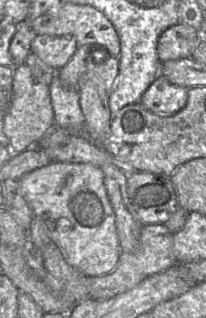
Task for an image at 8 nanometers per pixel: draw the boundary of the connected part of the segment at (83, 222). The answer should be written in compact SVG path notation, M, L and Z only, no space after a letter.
M51 162L22 176L19 187L21 195L32 208L34 217L45 222L51 241L58 246L68 264L88 277L103 276L116 267L121 248L101 168L89 163Z

